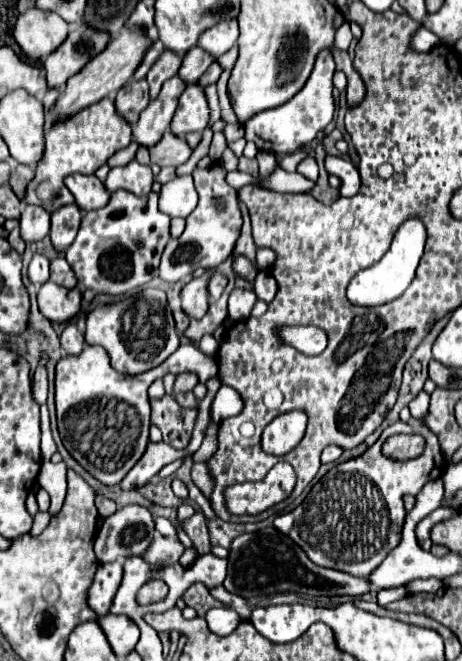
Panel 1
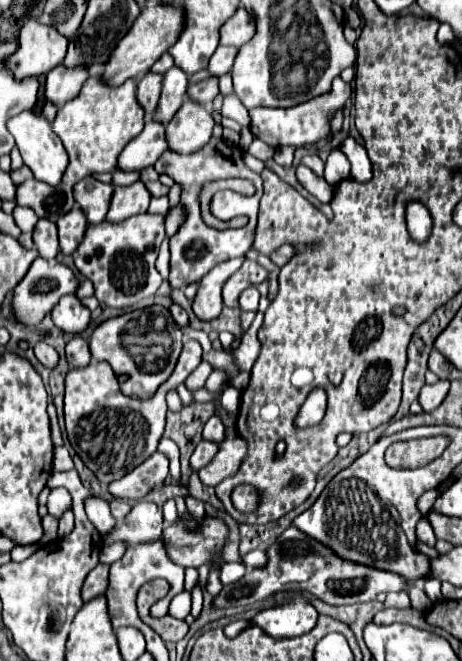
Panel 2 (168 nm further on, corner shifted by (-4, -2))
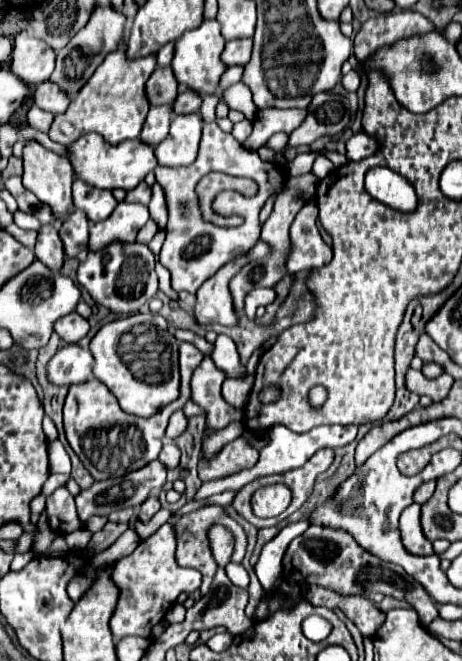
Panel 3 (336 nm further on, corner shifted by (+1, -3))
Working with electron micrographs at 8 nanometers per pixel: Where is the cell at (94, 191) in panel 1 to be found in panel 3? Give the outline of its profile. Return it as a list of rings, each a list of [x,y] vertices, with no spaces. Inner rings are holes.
[[[73,182],[73,204],[75,208],[83,210],[89,218],[89,222],[101,222],[105,220],[113,208],[117,206],[117,200],[107,190],[95,190],[95,186],[87,186],[87,182]]]

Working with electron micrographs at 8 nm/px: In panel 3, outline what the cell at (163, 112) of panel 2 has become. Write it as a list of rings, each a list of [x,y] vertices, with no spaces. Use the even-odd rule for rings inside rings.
[[[163,104],[163,106],[151,106],[147,120],[143,124],[141,130],[141,140],[147,144],[157,146],[169,132],[169,122],[171,122],[171,114],[173,114],[173,106],[171,104]]]

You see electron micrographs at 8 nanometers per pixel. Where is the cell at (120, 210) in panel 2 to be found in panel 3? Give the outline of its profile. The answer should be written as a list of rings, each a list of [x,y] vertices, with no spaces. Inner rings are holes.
[[[119,202],[117,208],[111,212],[111,218],[97,222],[91,226],[89,234],[89,248],[99,250],[113,240],[119,242],[133,242],[139,228],[149,220],[149,210],[143,204],[135,202]]]

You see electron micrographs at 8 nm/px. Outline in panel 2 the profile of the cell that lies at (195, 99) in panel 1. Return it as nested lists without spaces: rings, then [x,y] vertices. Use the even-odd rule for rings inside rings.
[[[184,99],[176,117],[166,125],[168,149],[180,155],[190,155],[200,151],[212,137],[214,119],[204,105]]]

